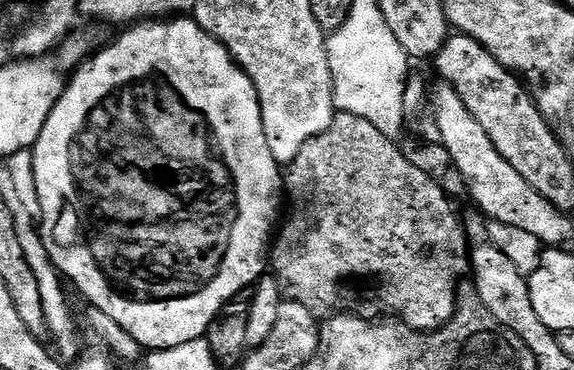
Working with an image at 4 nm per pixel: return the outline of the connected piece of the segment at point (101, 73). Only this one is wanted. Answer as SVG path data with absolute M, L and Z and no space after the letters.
M189 16L154 22L141 20L122 30L125 31L106 50L98 54L96 51L77 67L45 121L39 140L31 147L33 171L41 205L39 229L49 258L62 279L69 281L70 278L88 305L111 316L115 324L129 332L142 348L152 352L205 338L221 309L234 301L240 290L248 291L266 273L271 239L279 222L277 209L283 206L283 170L271 152L271 144L267 144L267 132L263 132L263 116L255 84L222 42L215 40Z

